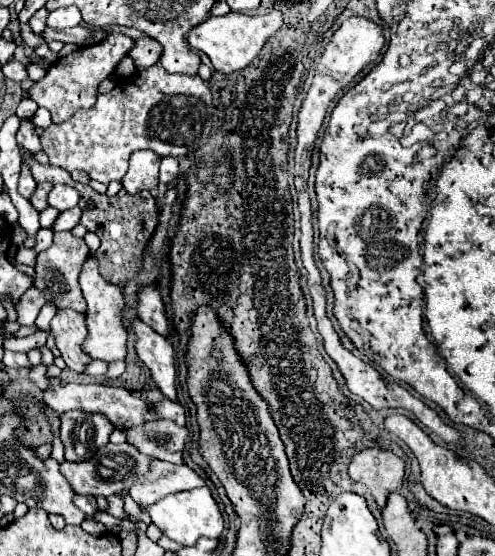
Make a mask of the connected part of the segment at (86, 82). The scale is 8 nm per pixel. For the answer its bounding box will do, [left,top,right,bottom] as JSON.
[29,34,133,124]

